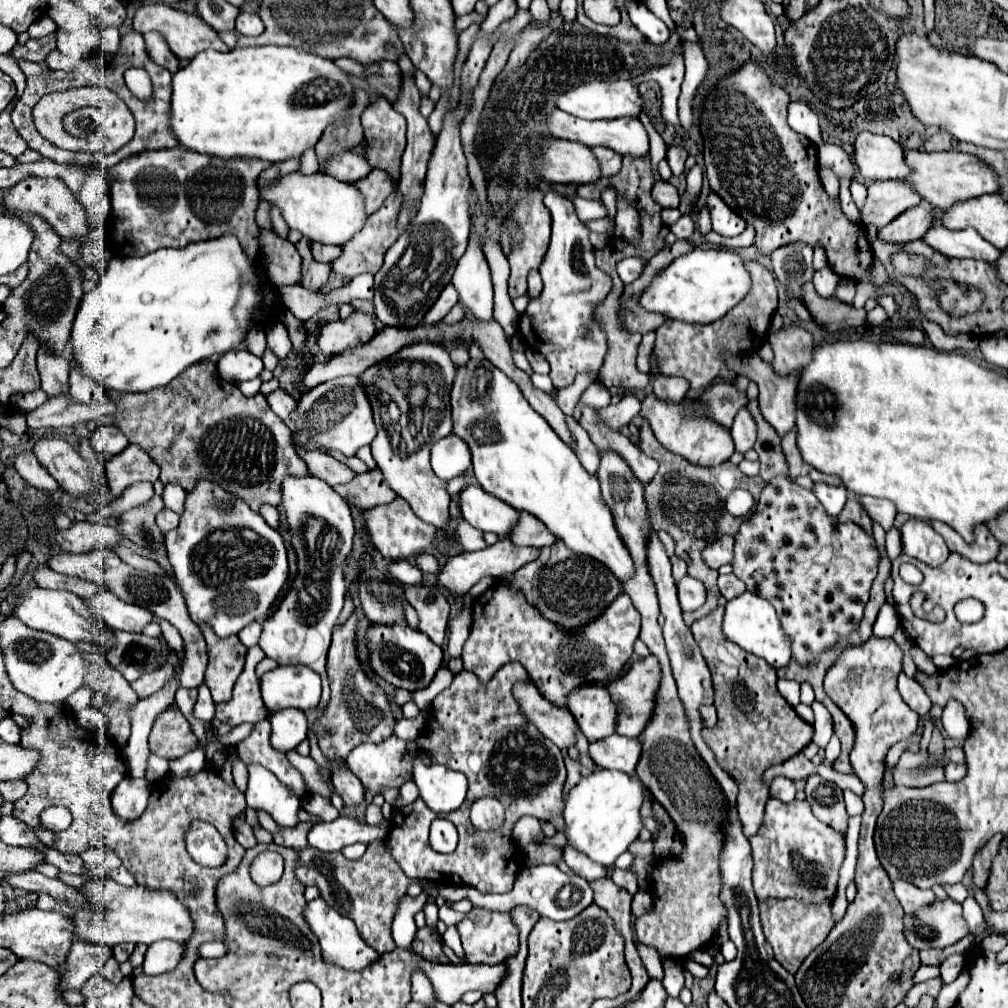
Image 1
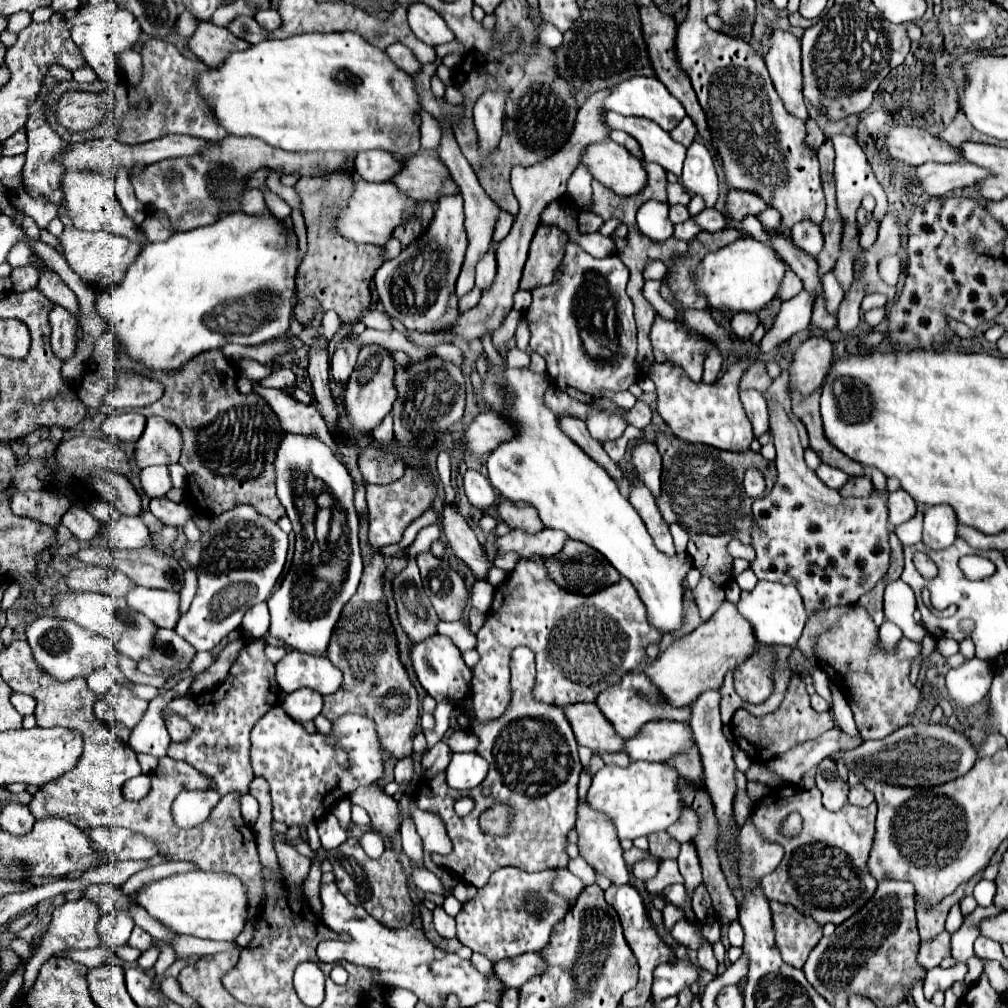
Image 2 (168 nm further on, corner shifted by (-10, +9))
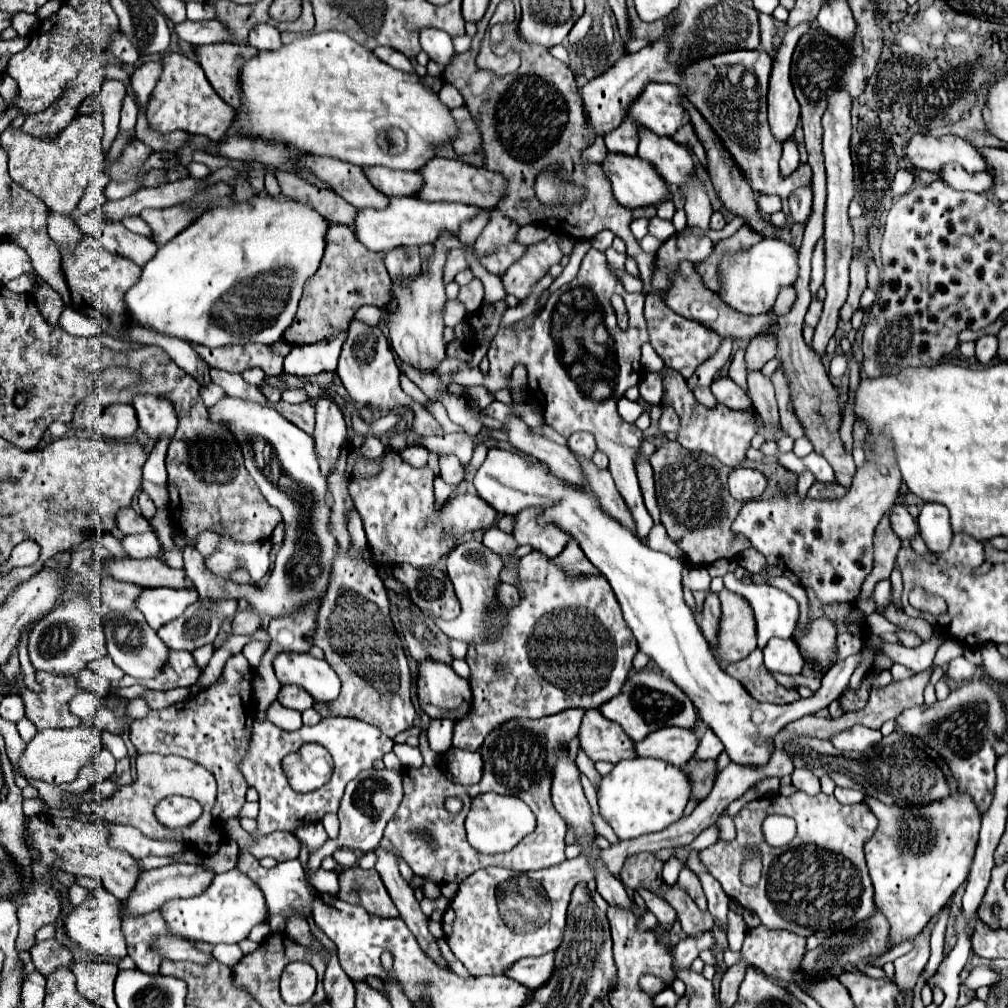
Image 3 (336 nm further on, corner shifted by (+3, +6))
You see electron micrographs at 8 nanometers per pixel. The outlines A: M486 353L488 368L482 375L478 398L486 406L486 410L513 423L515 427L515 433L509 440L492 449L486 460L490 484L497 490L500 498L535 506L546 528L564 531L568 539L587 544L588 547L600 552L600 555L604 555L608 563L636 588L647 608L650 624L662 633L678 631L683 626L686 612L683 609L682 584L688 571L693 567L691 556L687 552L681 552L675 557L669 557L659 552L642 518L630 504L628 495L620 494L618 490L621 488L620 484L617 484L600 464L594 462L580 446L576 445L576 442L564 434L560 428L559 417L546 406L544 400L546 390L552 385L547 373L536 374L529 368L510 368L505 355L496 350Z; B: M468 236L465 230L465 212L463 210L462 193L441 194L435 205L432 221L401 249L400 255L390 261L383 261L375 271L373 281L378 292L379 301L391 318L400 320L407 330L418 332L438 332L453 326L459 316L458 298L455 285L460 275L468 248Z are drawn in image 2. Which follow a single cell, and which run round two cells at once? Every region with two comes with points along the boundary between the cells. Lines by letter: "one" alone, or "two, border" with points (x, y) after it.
A: one
B: one

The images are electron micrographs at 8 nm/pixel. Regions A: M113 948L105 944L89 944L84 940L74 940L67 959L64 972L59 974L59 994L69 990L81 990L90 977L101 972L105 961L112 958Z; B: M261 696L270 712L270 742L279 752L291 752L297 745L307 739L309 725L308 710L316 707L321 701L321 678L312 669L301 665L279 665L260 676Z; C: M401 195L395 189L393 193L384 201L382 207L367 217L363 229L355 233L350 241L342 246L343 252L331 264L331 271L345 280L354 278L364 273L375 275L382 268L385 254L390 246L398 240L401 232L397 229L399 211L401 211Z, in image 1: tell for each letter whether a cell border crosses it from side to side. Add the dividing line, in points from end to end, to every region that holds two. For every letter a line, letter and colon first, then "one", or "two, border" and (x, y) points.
A: one
B: two, border (306, 712), (300, 708), (286, 707), (279, 711), (274, 711), (270, 715)
C: one

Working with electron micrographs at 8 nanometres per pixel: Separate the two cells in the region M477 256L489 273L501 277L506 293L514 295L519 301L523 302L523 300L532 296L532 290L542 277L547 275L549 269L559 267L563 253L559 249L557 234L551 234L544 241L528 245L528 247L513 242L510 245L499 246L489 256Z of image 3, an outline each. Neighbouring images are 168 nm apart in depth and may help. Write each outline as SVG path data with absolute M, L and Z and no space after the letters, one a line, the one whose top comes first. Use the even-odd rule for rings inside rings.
M551 234L540 243L528 245L526 254L502 275L506 293L523 302L532 296L532 290L549 269L559 267L563 257L557 234Z
M513 242L510 245L499 246L489 256L477 256L480 263L489 273L502 277L511 265L523 258L527 248L527 245Z

